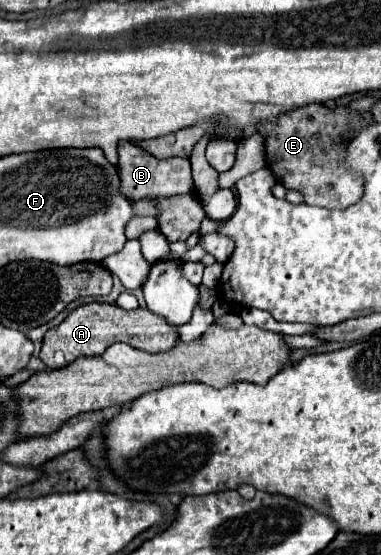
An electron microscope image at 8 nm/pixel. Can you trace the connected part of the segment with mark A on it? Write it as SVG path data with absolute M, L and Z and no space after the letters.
M87 303L77 307L67 315L63 323L57 327L49 329L43 339L41 347L41 361L51 367L51 369L61 369L71 361L77 361L79 357L95 357L101 355L109 345L123 341L135 349L147 351L147 353L159 353L159 351L169 351L175 347L179 341L177 327L171 325L165 317L159 317L151 313L147 307L137 307L137 309L121 309L119 305L109 305L109 303Z

